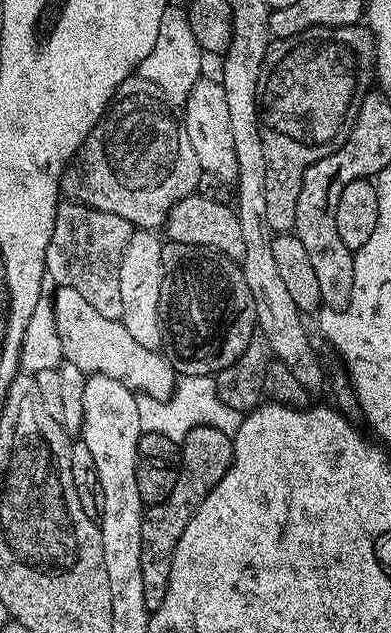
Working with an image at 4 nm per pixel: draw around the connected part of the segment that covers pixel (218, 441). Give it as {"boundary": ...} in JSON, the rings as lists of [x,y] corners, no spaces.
{"boundary":[[[199,426],[189,432],[180,448],[180,471],[174,484],[174,492],[162,500],[162,504],[145,509],[142,520],[142,593],[149,612],[157,610],[166,600],[170,588],[170,568],[174,560],[174,548],[190,524],[190,516],[198,512],[202,500],[214,492],[218,480],[226,476],[232,463],[232,438],[213,426]]]}

